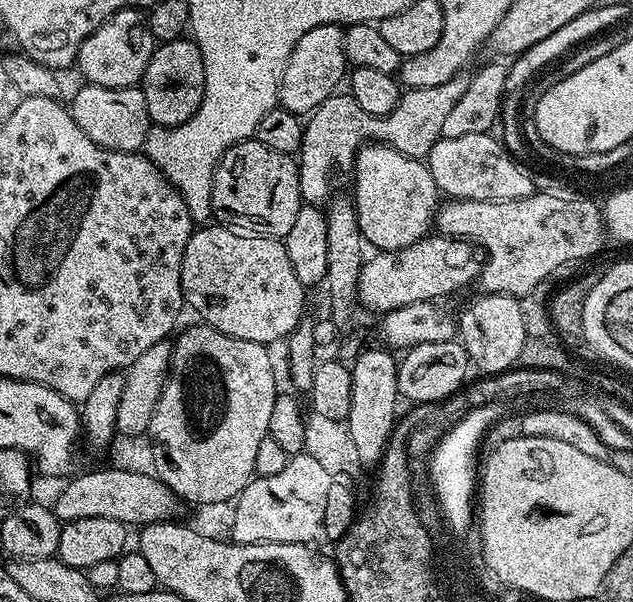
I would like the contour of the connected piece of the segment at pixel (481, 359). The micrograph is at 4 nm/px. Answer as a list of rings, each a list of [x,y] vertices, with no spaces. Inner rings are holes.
[[[488,292],[479,297],[457,316],[458,339],[467,351],[468,361],[480,368],[480,373],[494,374],[508,371],[519,363],[521,346],[529,339],[519,300],[514,296]]]

